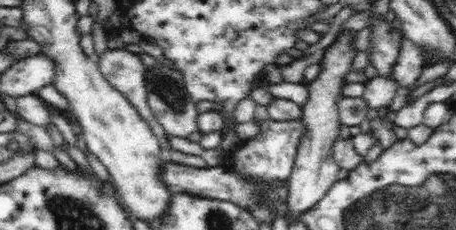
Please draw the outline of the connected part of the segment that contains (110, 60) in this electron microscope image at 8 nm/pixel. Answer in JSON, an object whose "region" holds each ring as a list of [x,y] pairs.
{"region":[[[122,48],[108,49],[98,57],[100,72],[146,120],[151,132],[159,139],[162,151],[172,149],[169,144],[168,133],[159,125],[147,100],[147,68],[143,66],[138,54],[128,52]]]}

